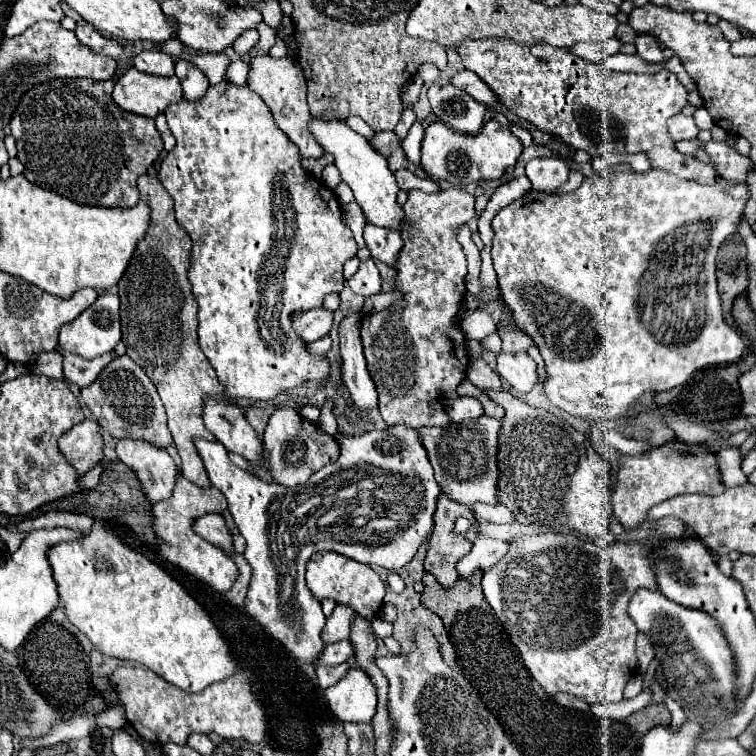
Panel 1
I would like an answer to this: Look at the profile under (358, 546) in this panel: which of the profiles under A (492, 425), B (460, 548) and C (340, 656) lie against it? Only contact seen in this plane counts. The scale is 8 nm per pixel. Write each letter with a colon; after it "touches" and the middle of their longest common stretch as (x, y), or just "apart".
A: touches (428, 460)
B: touches (432, 516)
C: touches (320, 654)

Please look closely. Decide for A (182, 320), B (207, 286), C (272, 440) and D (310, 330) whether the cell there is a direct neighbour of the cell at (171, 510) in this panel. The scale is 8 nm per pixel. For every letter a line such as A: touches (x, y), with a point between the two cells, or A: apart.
A: touches (192, 481)
B: apart
C: apart
D: apart

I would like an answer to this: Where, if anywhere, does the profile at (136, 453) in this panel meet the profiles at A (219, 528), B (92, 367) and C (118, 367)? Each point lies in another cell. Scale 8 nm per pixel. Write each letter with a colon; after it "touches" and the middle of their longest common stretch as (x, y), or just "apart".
A: apart
B: apart
C: touches (143, 440)

